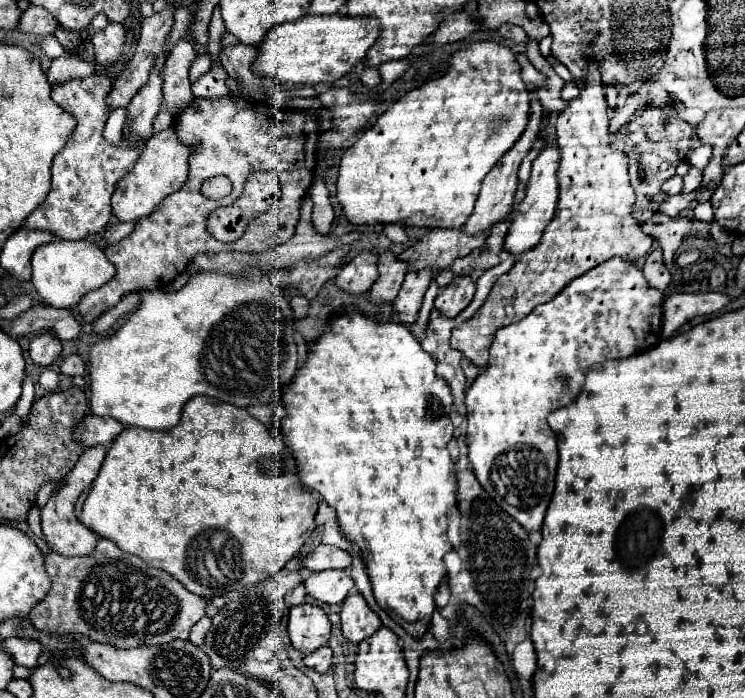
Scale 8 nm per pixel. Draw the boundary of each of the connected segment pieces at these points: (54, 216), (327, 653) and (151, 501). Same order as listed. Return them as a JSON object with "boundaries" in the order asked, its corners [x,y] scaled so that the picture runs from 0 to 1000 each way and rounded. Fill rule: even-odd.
{"boundaries":[[[[118,112],[115,115],[91,115],[91,117],[78,120],[78,123],[70,126],[70,143],[86,160],[91,160],[102,169],[102,183],[99,183],[97,198],[89,203],[86,215],[81,215],[72,223],[72,232],[70,232],[70,269],[67,269],[62,287],[35,312],[30,327],[70,332],[72,338],[86,341],[86,344],[110,344],[115,338],[132,335],[145,321],[150,275],[156,272],[158,258],[177,244],[177,238],[183,235],[183,229],[188,226],[188,221],[196,212],[196,201],[185,201],[185,206],[180,201],[180,206],[177,206],[177,198],[164,195],[161,206],[148,206],[140,198],[140,181],[142,181],[142,172],[145,172],[145,163],[148,163],[148,155],[145,155],[145,146],[142,146],[148,129],[150,129],[148,115],[118,115]]],[[[432,926],[419,937],[408,940],[408,951],[411,957],[419,957],[424,963],[440,963],[446,954],[446,931],[440,926]]],[[[263,567],[263,570],[252,573],[242,605],[231,616],[207,619],[207,616],[193,616],[193,613],[180,613],[180,610],[166,613],[161,619],[161,625],[150,633],[150,639],[142,650],[142,659],[134,670],[134,679],[129,682],[123,696],[107,708],[107,713],[102,719],[102,739],[110,751],[115,751],[121,759],[126,759],[129,765],[134,765],[140,771],[153,774],[164,788],[169,788],[180,797],[188,797],[204,814],[223,817],[236,831],[242,831],[247,837],[247,842],[252,842],[258,851],[266,851],[271,857],[301,854],[309,845],[344,837],[344,834],[357,831],[357,828],[368,825],[370,819],[376,819],[384,811],[384,805],[405,785],[408,765],[421,759],[424,731],[427,731],[427,716],[419,711],[416,702],[411,702],[400,691],[397,662],[395,662],[389,645],[384,642],[384,636],[379,633],[379,628],[365,625],[360,619],[360,613],[352,605],[346,605],[344,599],[338,599],[328,585],[319,585],[319,582],[279,570],[279,567]]]]}

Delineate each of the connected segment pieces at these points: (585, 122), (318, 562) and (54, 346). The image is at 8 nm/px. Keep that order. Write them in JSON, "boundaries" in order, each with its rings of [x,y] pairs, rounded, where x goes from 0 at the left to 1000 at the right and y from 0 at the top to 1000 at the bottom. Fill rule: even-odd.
{"boundaries":[[[[789,83],[787,100],[789,106],[776,120],[779,138],[762,143],[762,152],[746,172],[752,284],[741,318],[733,324],[725,350],[701,361],[695,375],[666,401],[639,450],[607,473],[607,499],[617,501],[639,524],[655,521],[655,499],[668,470],[701,458],[717,438],[746,424],[762,401],[824,367],[851,375],[867,367],[878,350],[878,341],[867,338],[859,318],[848,309],[851,269],[843,258],[843,226],[819,212],[816,146],[811,140],[803,86]]],[[[430,779],[424,788],[419,788],[405,802],[405,808],[419,819],[446,817],[446,814],[462,817],[470,811],[470,805],[472,805],[472,797],[464,788],[459,788],[454,782],[443,782],[443,779]]],[[[54,479],[40,490],[40,513],[48,524],[70,524],[83,504],[78,484],[67,479]]]]}

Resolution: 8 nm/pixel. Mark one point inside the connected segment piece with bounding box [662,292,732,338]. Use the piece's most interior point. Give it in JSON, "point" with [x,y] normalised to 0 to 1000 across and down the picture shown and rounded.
{"point":[913,441]}

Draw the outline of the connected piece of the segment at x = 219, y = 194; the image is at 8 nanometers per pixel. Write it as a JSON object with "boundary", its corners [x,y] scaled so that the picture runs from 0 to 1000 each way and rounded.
{"boundary":[[[290,252],[274,261],[274,275],[279,284],[301,284],[311,274],[311,264],[302,252]]]}

